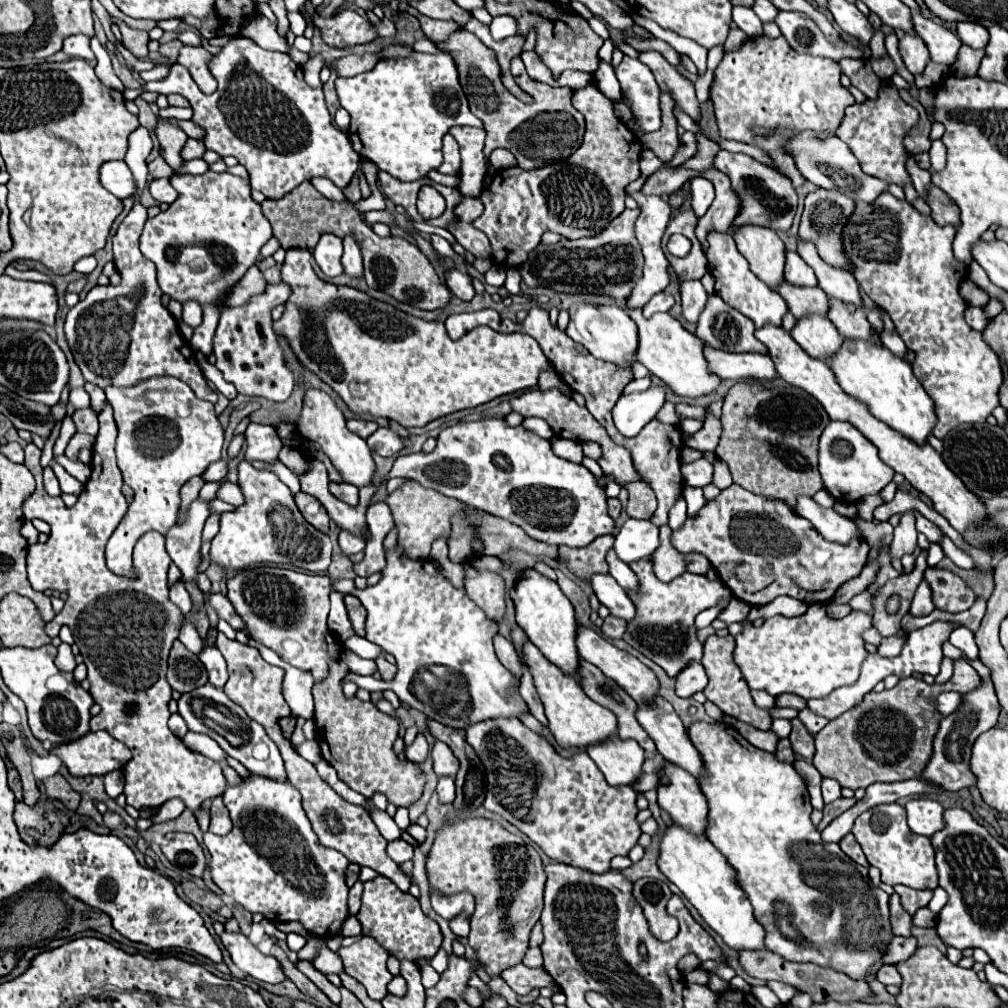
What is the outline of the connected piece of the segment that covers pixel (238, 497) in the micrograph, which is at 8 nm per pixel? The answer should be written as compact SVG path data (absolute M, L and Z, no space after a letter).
M220 481L220 489L218 489L216 497L230 503L230 505L240 505L242 503L242 493L240 493L238 485L230 483L230 481Z

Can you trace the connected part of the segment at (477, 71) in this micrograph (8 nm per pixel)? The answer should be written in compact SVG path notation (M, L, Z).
M456 31L450 35L446 43L438 43L440 49L456 57L456 65L460 71L460 81L464 93L470 103L470 111L484 121L486 127L486 147L484 155L488 157L492 149L506 147L518 159L518 165L526 171L540 169L550 163L558 163L568 159L580 145L586 131L584 117L572 105L572 89L570 87L550 87L546 83L538 83L528 77L524 63L520 57L512 59L512 75L516 83L530 95L534 95L534 103L526 105L518 101L504 85L502 85L502 69L490 47L486 47L474 33Z

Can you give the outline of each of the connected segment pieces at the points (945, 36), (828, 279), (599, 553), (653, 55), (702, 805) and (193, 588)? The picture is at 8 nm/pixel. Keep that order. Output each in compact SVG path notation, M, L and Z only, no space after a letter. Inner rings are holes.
M912 11L912 21L916 33L924 39L932 61L952 67L958 59L958 49L962 47L962 41L946 27L934 23L932 19L922 17L918 11Z
M798 239L798 253L814 269L814 273L818 277L818 285L824 289L824 293L828 297L864 307L862 297L860 297L860 287L850 271L844 271L844 269L838 269L838 267L824 263L820 259L814 243L804 243Z
M612 535L596 537L590 545L574 549L574 547L558 547L558 559L566 561L566 567L590 583L592 575L596 573L608 573L606 553L612 549Z
M644 51L640 53L640 61L650 67L650 71L656 77L656 83L662 93L670 93L676 101L676 107L682 109L686 115L690 115L700 125L700 103L694 95L694 85L682 77L660 53L656 51Z
M668 765L660 775L658 805L668 811L672 821L692 835L704 837L708 827L708 801L700 789L698 779L688 771Z
M194 501L188 509L186 521L182 525L174 525L172 531L168 531L166 535L166 551L176 563L176 567L182 571L182 583L186 585L192 597L192 613L198 613L200 607L204 605L204 593L200 591L196 577L198 577L198 567L202 563L200 535L208 515L210 515L208 503Z

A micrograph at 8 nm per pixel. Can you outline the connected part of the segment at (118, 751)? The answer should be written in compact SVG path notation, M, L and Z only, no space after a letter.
M90 731L88 735L82 735L76 741L54 745L50 751L62 759L62 763L68 767L68 771L72 775L106 775L108 771L122 769L124 763L132 755L132 753L128 753L128 747L124 743L116 741L106 731Z

